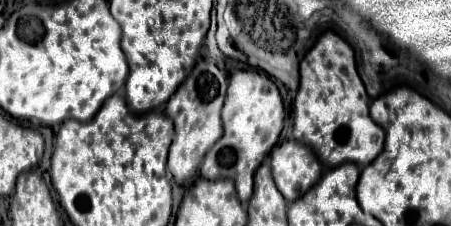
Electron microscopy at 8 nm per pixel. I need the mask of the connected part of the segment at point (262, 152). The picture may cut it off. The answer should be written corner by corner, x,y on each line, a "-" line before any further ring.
235,71
229,79
221,121
223,135
205,155
199,173
205,179
231,179
235,183
241,205
247,207
253,193
255,169
275,147
283,129
283,101
277,85
257,71

